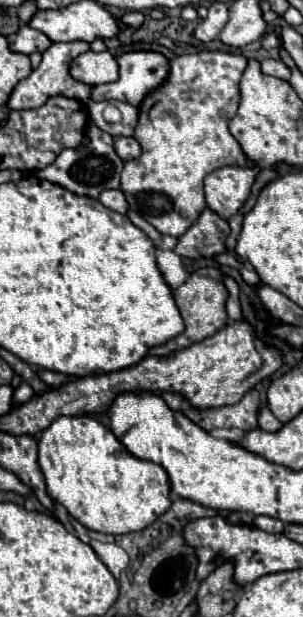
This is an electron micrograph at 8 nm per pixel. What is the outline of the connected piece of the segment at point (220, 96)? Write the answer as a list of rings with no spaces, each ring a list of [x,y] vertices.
[[[198,52],[182,54],[170,60],[170,70],[166,80],[152,90],[140,104],[140,120],[134,130],[134,138],[142,146],[142,156],[124,164],[122,170],[122,192],[130,204],[130,210],[140,214],[150,222],[160,234],[182,236],[206,208],[204,200],[204,176],[214,168],[238,164],[254,166],[244,156],[242,148],[238,150],[236,138],[228,132],[228,122],[234,118],[240,102],[238,82],[246,68],[248,60],[242,54],[230,52]]]

